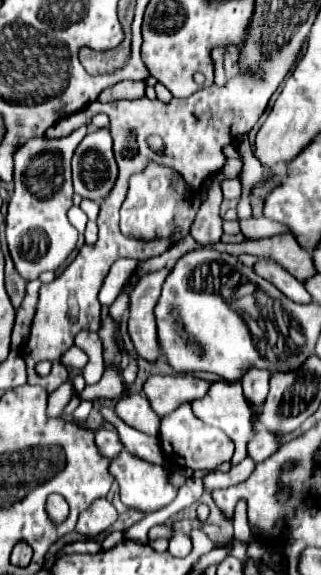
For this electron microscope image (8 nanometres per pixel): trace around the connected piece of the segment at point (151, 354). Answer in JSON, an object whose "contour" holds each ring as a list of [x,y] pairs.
{"contour":[[[171,266],[145,274],[131,292],[129,306],[129,336],[135,344],[135,350],[145,360],[155,360],[159,356],[159,342],[153,318],[153,306],[161,292],[161,284],[169,276]]]}

